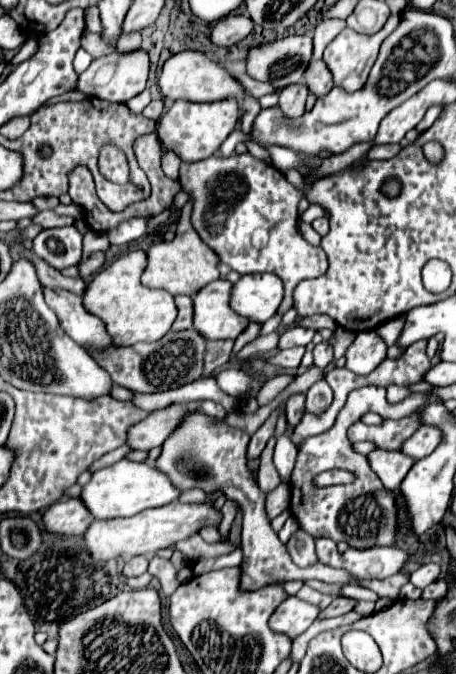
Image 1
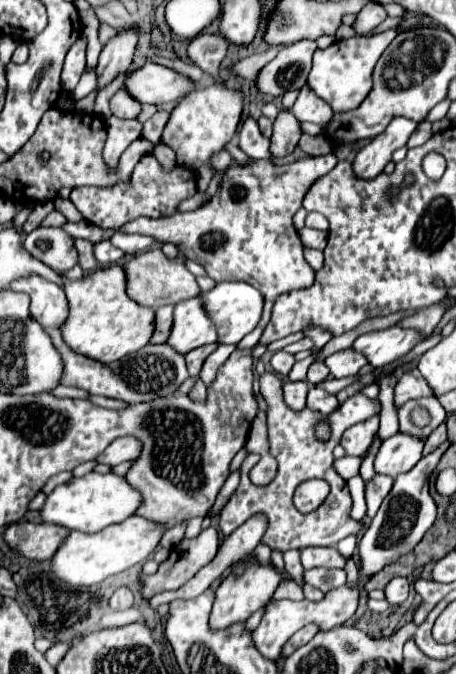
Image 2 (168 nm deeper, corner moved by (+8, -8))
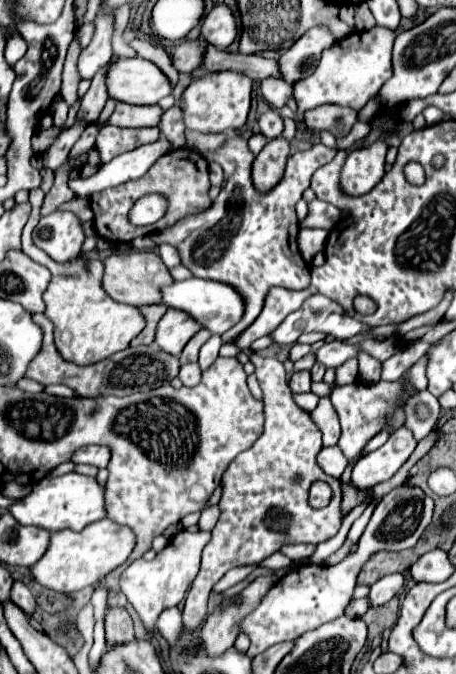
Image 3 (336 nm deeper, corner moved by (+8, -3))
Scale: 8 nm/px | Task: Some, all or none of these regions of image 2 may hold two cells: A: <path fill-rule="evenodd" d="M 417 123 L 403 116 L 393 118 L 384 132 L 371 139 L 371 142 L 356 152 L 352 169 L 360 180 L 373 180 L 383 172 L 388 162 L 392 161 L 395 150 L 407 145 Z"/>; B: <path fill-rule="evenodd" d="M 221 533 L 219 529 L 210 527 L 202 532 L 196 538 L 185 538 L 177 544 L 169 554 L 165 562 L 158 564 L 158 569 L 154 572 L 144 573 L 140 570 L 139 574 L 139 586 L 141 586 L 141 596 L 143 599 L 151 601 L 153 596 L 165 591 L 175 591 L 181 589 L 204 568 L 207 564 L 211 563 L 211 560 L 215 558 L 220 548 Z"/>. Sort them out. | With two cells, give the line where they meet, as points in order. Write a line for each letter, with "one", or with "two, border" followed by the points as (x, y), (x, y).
A: one
B: one

